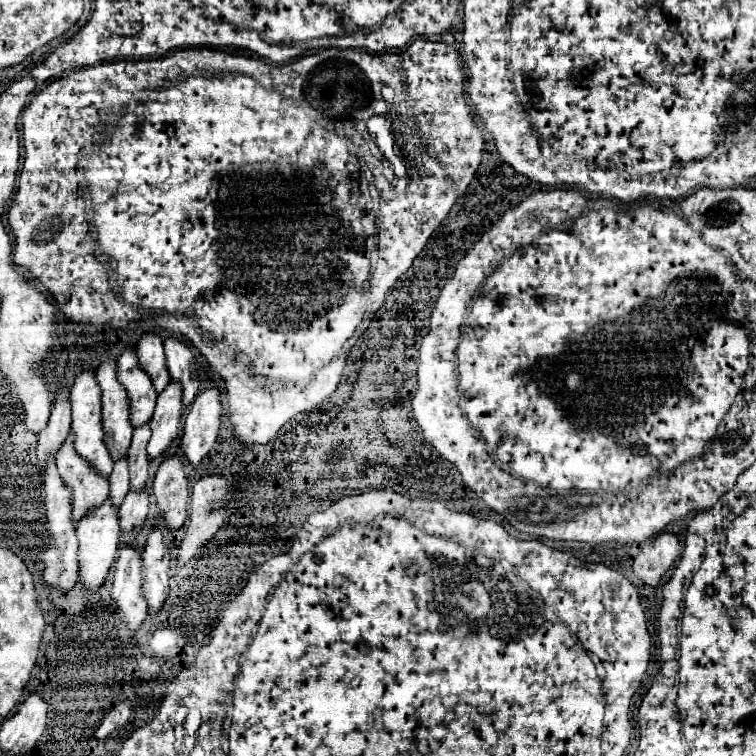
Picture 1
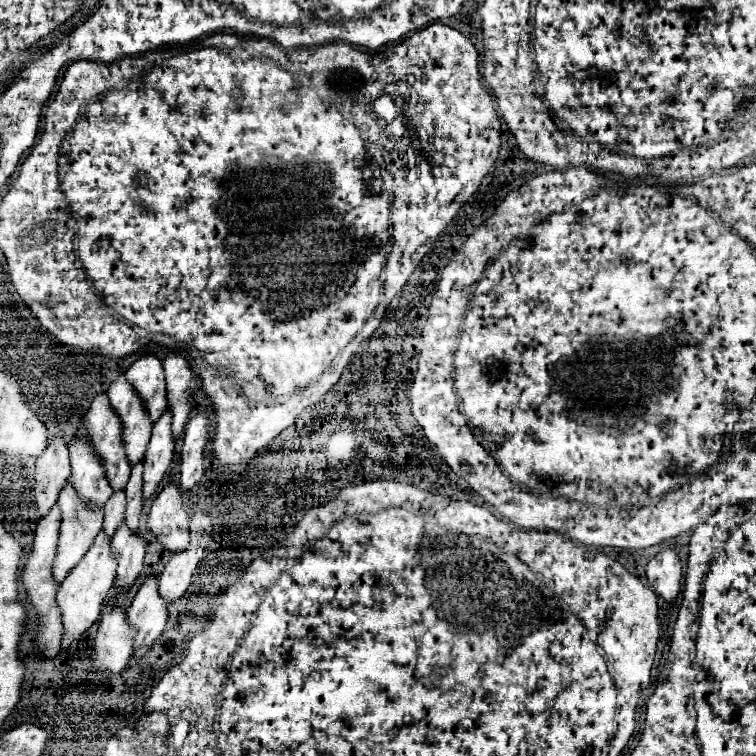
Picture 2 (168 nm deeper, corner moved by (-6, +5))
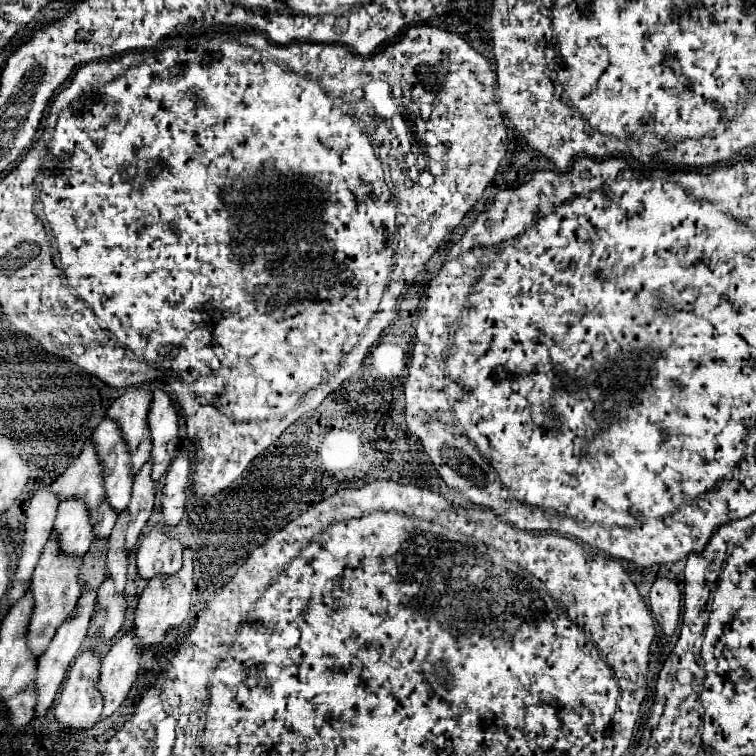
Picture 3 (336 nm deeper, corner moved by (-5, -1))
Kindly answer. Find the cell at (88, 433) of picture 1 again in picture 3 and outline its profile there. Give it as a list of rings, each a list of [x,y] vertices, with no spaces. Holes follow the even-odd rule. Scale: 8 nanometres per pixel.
[[[83,498],[61,500],[55,520],[61,550],[65,550],[67,554],[83,556],[95,538],[93,528],[95,524],[91,522],[91,512]]]

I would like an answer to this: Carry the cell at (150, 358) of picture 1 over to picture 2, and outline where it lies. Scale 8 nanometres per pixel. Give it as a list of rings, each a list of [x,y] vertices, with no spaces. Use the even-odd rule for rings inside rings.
[[[142,356],[126,370],[124,376],[140,396],[150,420],[156,422],[168,406],[162,362],[156,356]]]

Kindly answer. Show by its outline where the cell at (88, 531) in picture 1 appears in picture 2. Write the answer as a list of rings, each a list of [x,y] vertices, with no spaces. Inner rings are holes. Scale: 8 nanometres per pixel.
[[[100,532],[96,536],[96,542],[92,544],[92,548],[86,552],[86,556],[80,560],[80,564],[70,572],[70,576],[62,582],[62,586],[58,588],[56,594],[56,602],[62,614],[62,648],[68,650],[72,640],[80,638],[94,622],[98,622],[100,612],[102,612],[102,604],[112,588],[114,582],[114,574],[116,574],[116,554],[110,552],[110,540],[106,538],[104,532]]]

